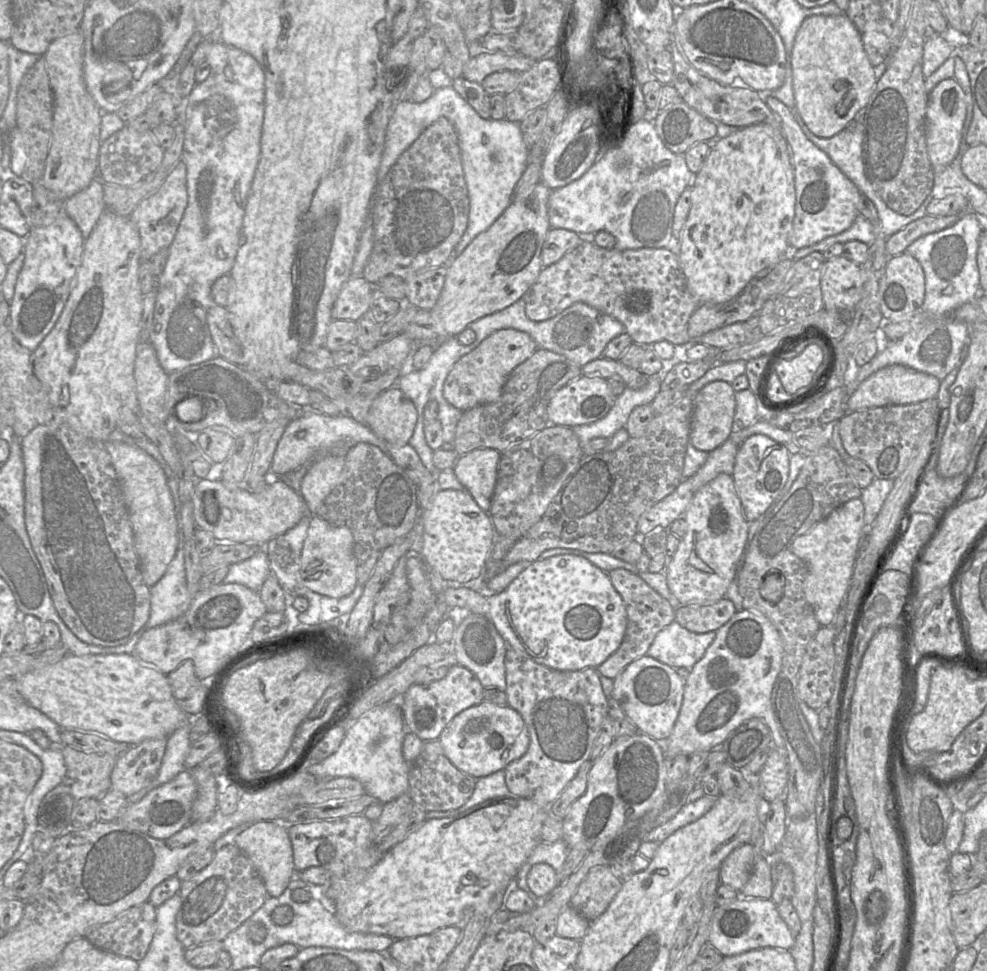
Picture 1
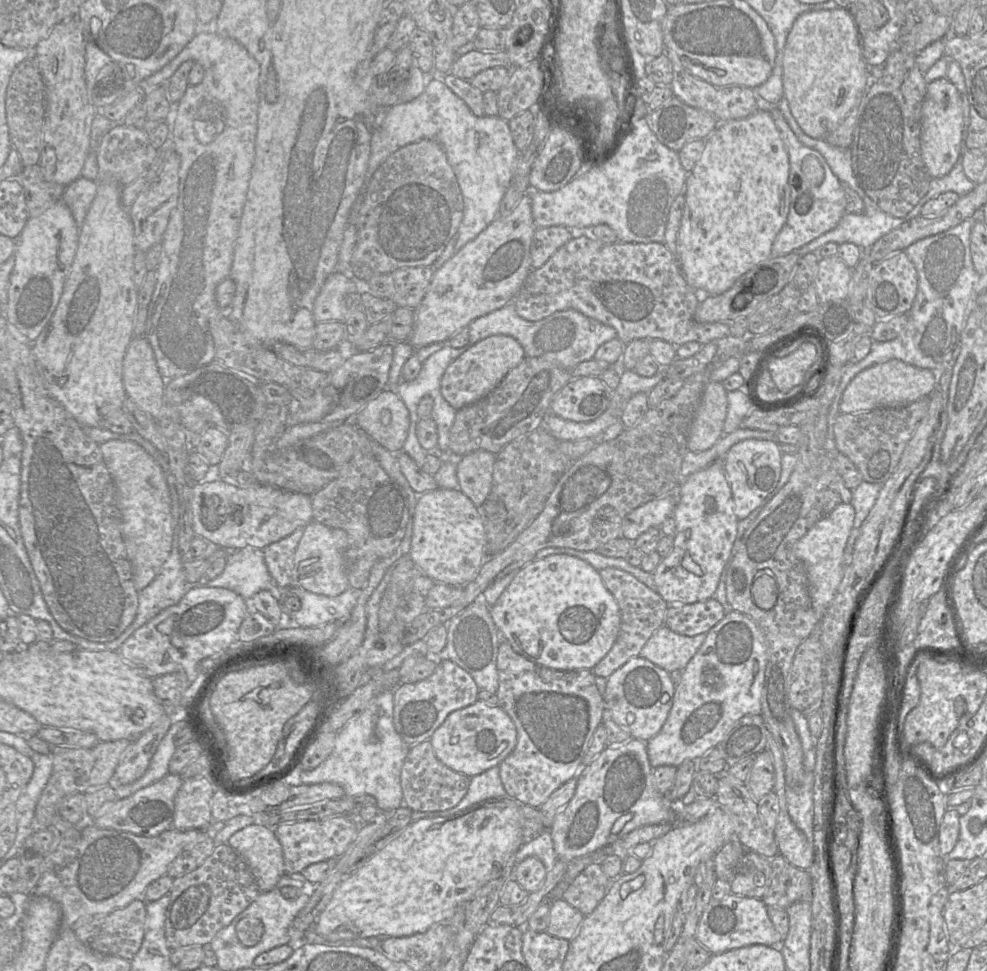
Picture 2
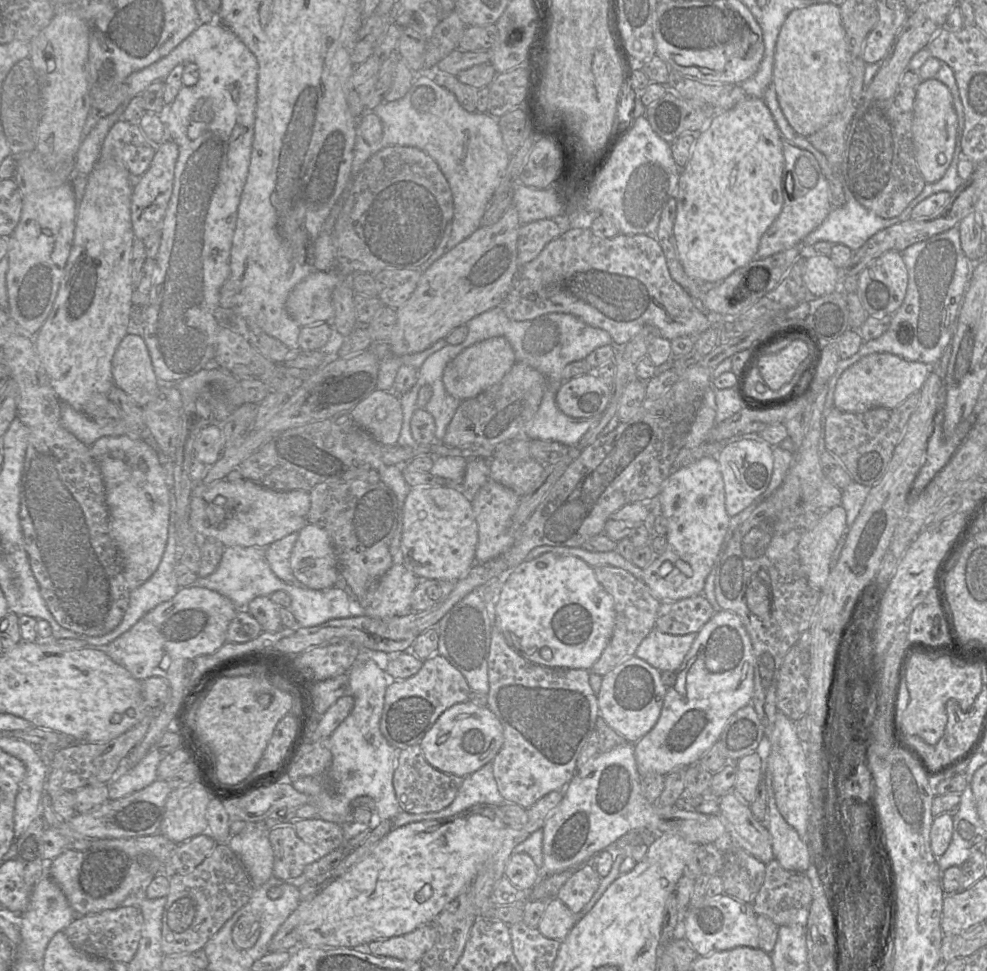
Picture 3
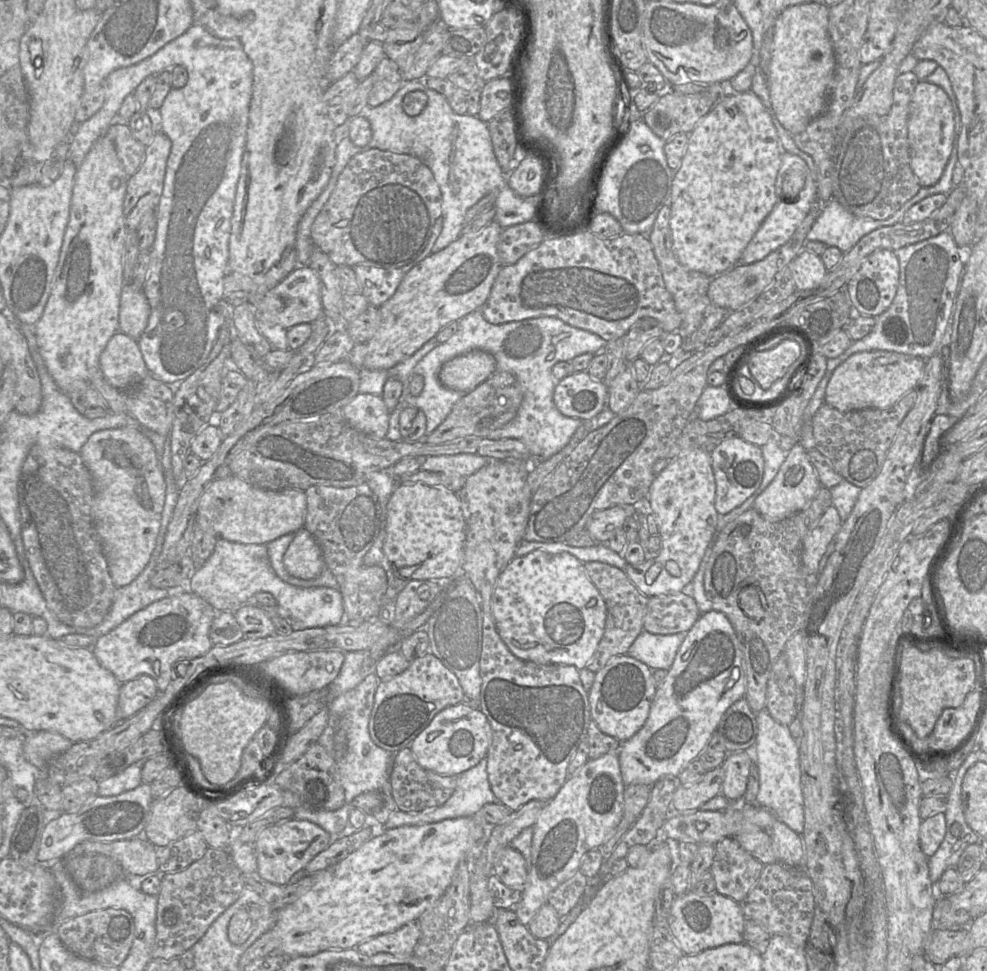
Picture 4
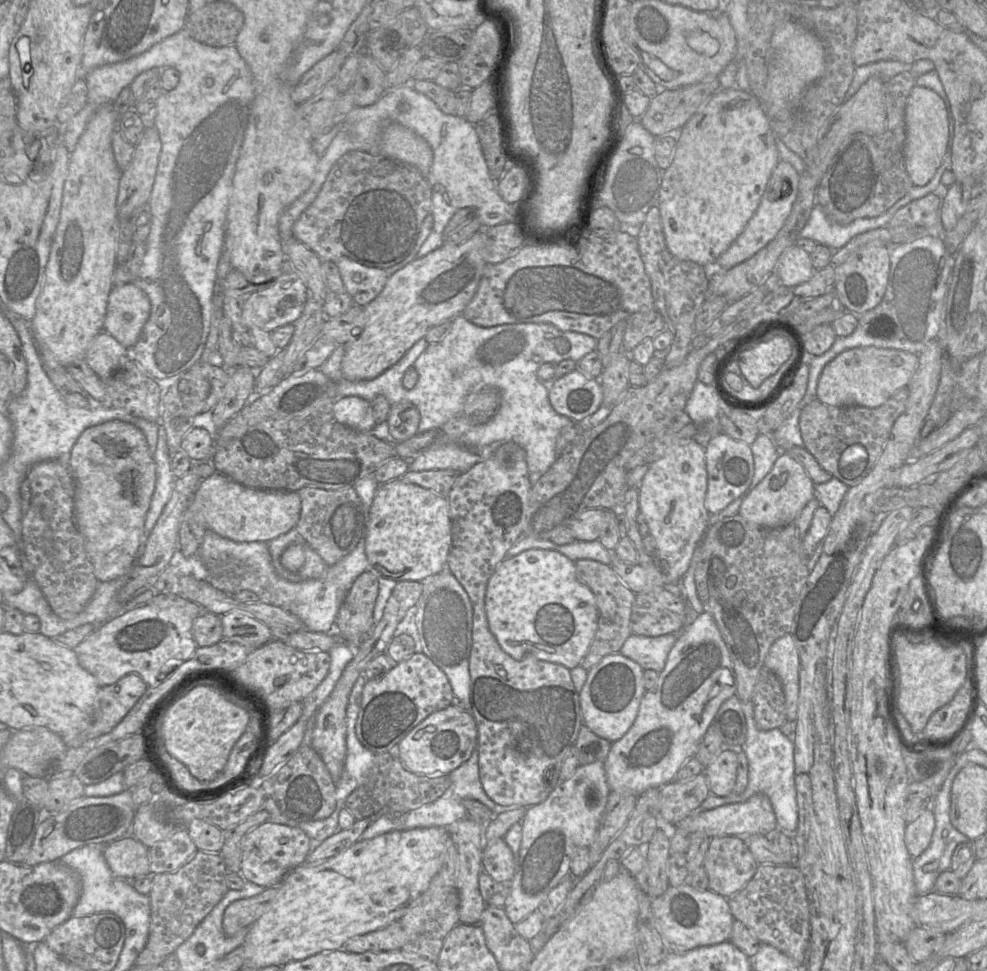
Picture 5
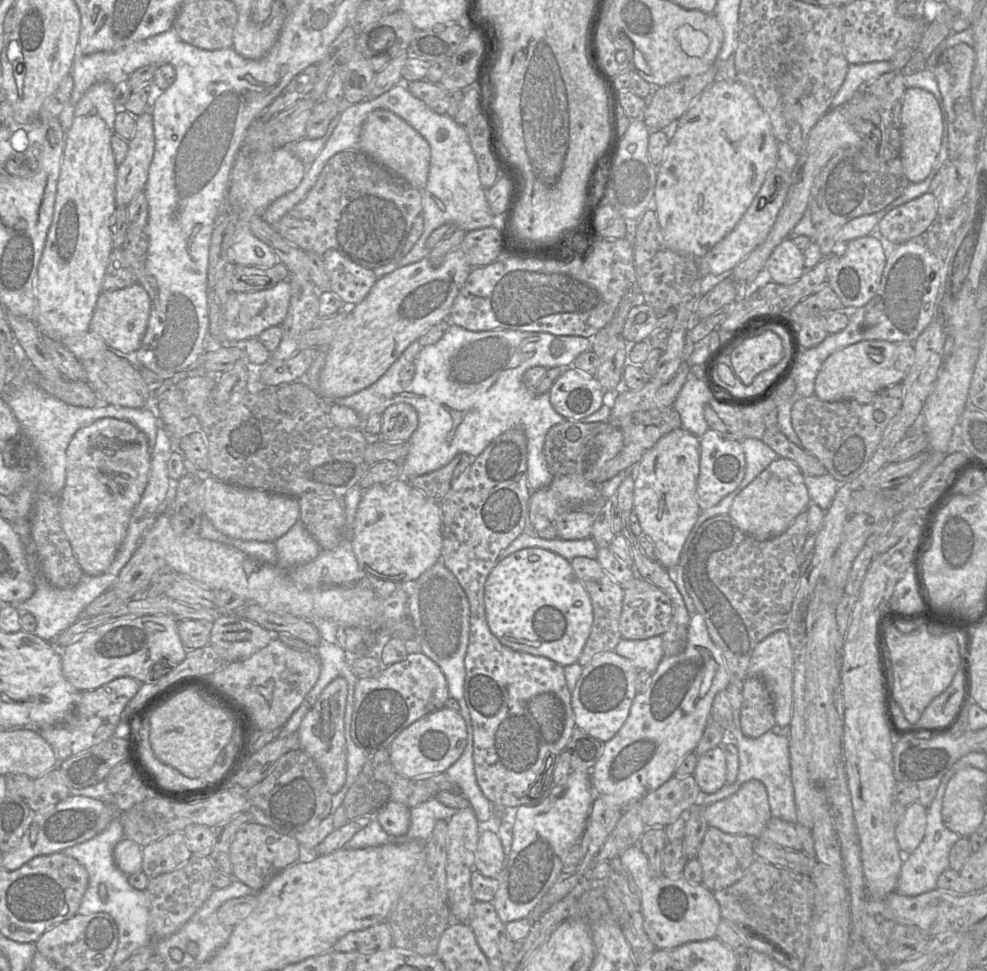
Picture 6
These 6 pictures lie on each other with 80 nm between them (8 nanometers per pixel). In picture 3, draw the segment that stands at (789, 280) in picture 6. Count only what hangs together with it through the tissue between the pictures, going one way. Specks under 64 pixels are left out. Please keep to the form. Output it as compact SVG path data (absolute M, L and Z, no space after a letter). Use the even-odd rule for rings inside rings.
M803 246L802 257L805 258L803 280L812 296L825 296L838 290L839 269L829 256L818 255L812 247Z

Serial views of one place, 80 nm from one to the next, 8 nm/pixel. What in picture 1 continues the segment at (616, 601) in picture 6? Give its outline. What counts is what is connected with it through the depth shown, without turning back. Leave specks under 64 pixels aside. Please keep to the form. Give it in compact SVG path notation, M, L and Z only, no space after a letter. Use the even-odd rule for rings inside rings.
M625 569L609 571L608 577L622 598L627 614L627 626L620 646L596 670L601 676L616 678L631 662L646 655L655 636L675 618L675 609L641 578Z

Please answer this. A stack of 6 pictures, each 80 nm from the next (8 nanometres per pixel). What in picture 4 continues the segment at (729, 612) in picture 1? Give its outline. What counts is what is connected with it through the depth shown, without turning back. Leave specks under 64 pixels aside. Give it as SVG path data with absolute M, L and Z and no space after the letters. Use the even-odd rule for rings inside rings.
M688 594L650 596L643 631L660 635L686 633L700 616L695 600Z

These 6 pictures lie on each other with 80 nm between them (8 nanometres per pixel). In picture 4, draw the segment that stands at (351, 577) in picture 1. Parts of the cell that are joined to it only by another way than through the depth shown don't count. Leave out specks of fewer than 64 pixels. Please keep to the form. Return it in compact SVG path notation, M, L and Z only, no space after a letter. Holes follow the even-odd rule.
M304 527L295 533L283 556L283 564L291 575L303 580L316 578L327 567L318 543Z

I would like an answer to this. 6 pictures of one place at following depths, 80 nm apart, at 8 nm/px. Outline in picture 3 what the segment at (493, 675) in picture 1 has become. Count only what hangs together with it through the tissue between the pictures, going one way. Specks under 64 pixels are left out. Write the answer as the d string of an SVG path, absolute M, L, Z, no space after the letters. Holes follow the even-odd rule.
M478 591L466 595L435 625L438 631L438 654L444 657L466 679L471 691L488 694L488 653L491 626L483 600Z

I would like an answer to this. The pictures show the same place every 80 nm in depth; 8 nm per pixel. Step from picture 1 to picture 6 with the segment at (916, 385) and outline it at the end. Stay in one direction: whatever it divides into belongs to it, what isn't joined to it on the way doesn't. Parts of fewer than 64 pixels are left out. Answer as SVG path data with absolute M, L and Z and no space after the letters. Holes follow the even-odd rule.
M863 340L837 350L822 364L815 379L814 395L826 402L854 400L869 404L876 394L891 385L902 383L914 361L913 343Z

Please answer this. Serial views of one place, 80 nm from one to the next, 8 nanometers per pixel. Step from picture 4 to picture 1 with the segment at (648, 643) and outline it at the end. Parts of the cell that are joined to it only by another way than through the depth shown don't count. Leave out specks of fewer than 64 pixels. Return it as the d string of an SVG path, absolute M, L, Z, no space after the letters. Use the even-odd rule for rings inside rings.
M673 621L654 638L646 655L672 668L691 669L705 654L716 633L693 633Z

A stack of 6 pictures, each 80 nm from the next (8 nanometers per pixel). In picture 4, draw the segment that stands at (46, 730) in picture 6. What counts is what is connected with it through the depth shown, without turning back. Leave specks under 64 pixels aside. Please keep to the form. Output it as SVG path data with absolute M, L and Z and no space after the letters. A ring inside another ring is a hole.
M140 675L121 684L117 720L125 720L142 710L158 695L158 687L153 678Z

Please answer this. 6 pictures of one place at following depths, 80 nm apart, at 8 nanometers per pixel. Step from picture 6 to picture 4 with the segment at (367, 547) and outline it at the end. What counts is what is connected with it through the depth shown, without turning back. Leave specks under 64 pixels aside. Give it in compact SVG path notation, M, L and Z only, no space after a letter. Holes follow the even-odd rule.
M399 483L387 505L383 553L395 577L406 582L459 576L466 523L457 493L422 483Z

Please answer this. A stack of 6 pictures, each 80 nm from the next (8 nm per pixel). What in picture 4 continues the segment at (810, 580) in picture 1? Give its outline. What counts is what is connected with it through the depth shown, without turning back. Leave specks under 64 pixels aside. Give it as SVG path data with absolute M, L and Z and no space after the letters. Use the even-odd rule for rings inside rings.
M833 505L827 508L803 540L801 561L805 571L812 574L818 573L820 560L841 529L842 523L837 509Z

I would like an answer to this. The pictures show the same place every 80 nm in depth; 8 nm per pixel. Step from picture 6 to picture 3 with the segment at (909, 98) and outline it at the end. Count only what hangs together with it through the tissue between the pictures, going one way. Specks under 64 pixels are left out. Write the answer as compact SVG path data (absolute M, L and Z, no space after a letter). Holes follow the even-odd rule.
M939 80L922 81L918 87L912 121L912 136L918 168L927 184L939 181L946 173L955 150L957 115L952 95Z

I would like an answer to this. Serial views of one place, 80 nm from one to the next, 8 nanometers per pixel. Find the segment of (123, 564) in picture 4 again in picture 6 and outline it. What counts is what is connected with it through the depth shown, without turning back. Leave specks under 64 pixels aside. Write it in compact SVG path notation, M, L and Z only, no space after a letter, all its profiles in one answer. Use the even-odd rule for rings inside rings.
M102 418L80 428L66 450L66 478L60 494L60 518L74 556L85 574L96 576L108 570L125 538L131 514L148 482L151 452L146 435L132 423Z

